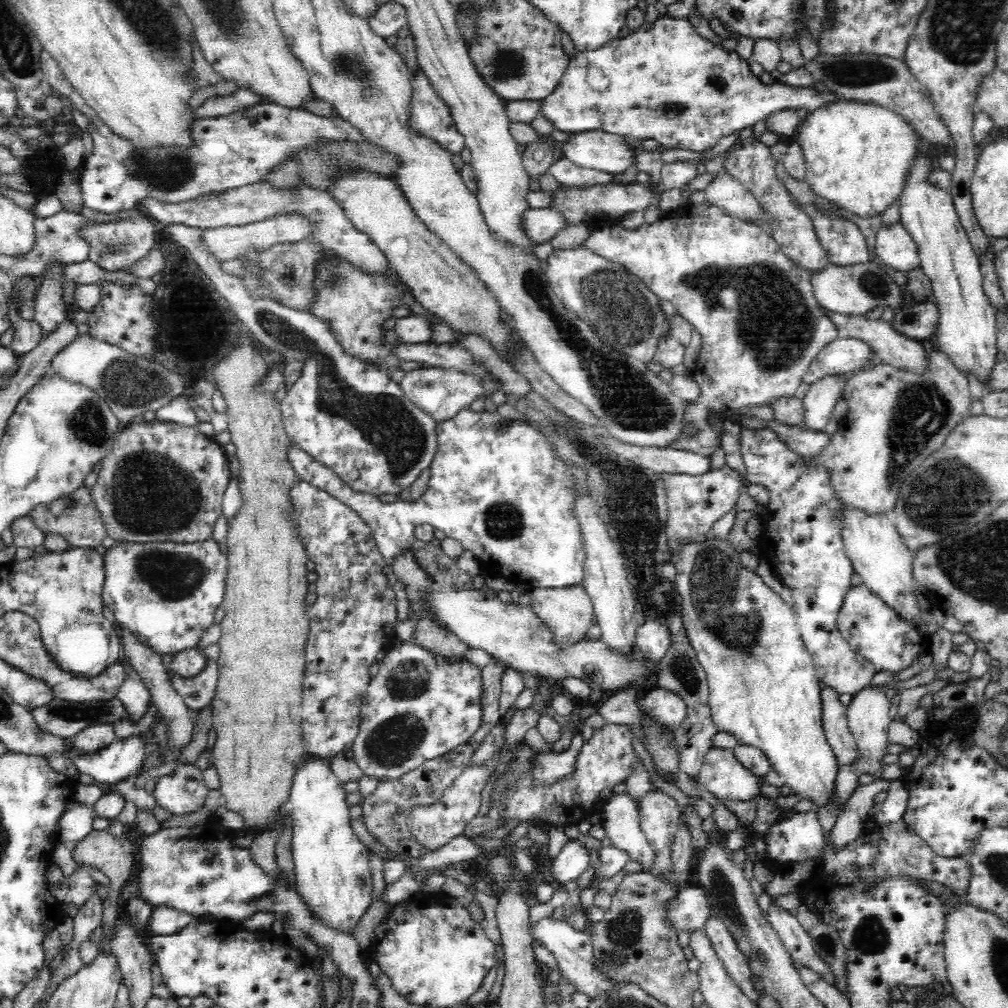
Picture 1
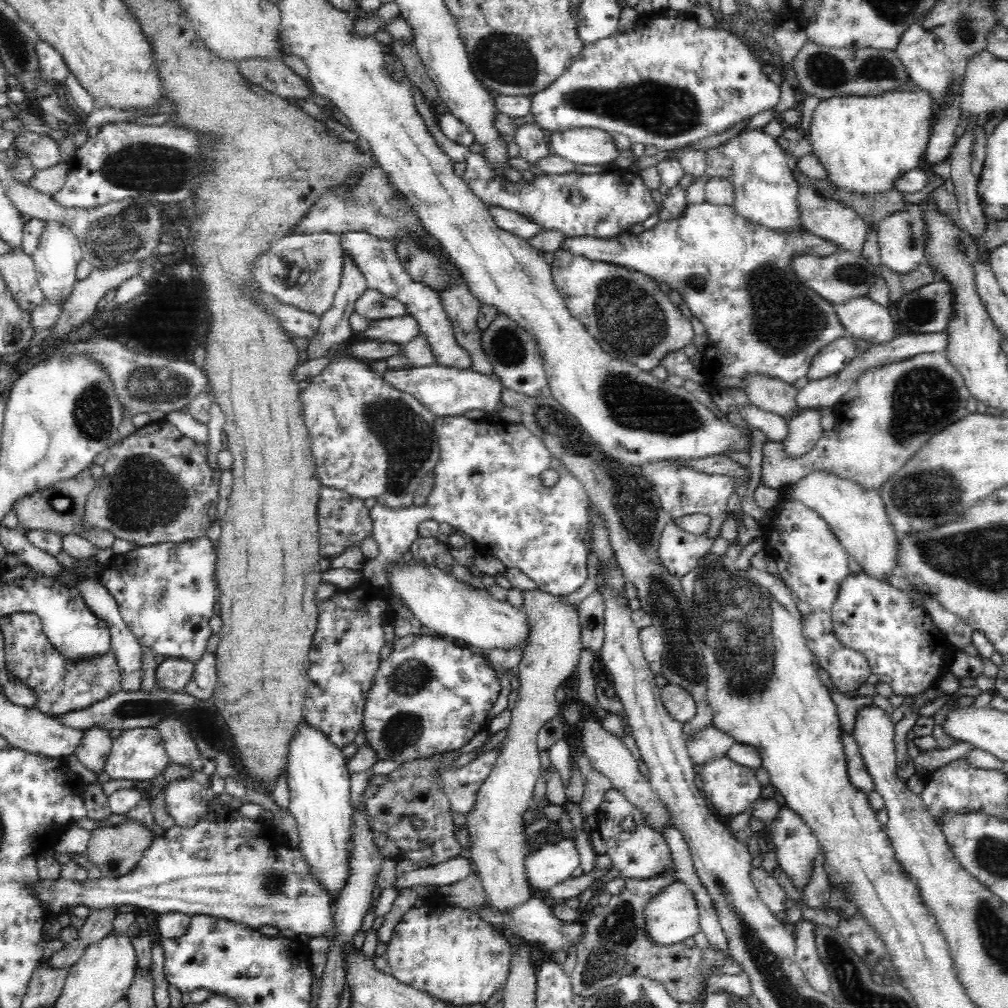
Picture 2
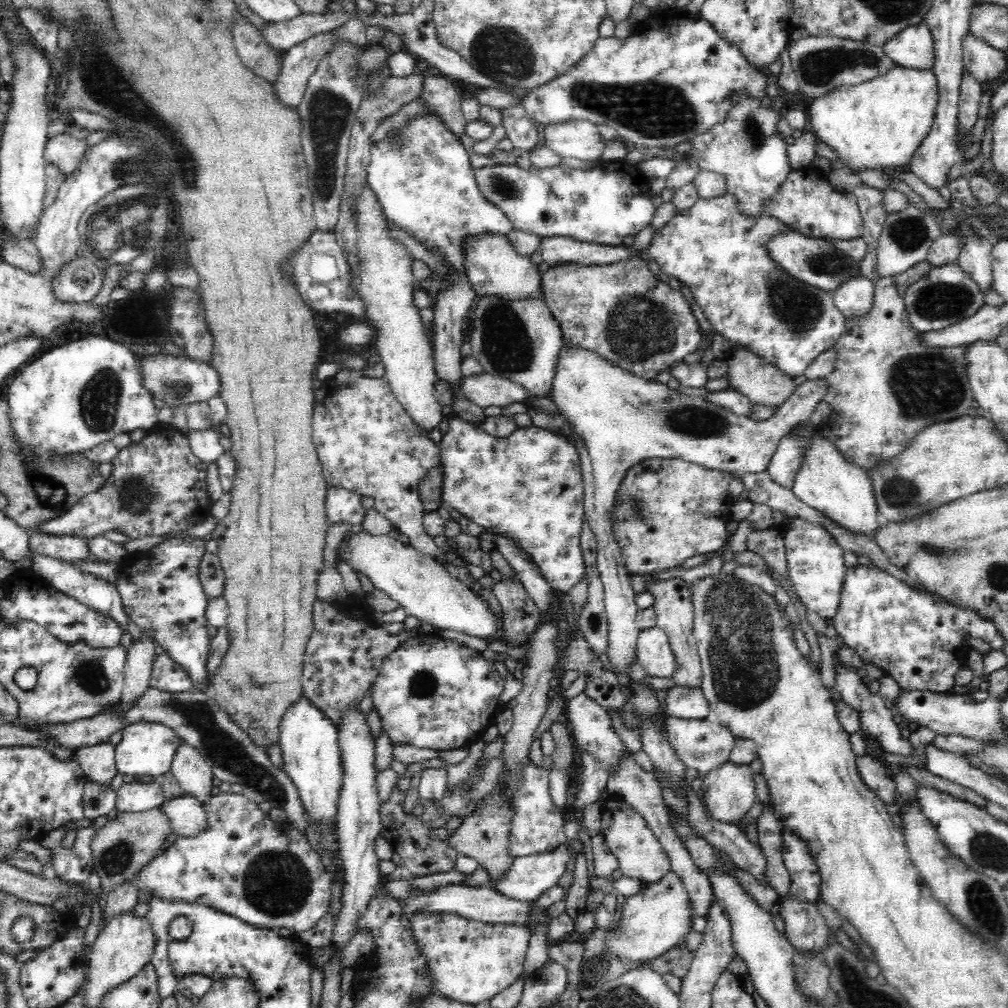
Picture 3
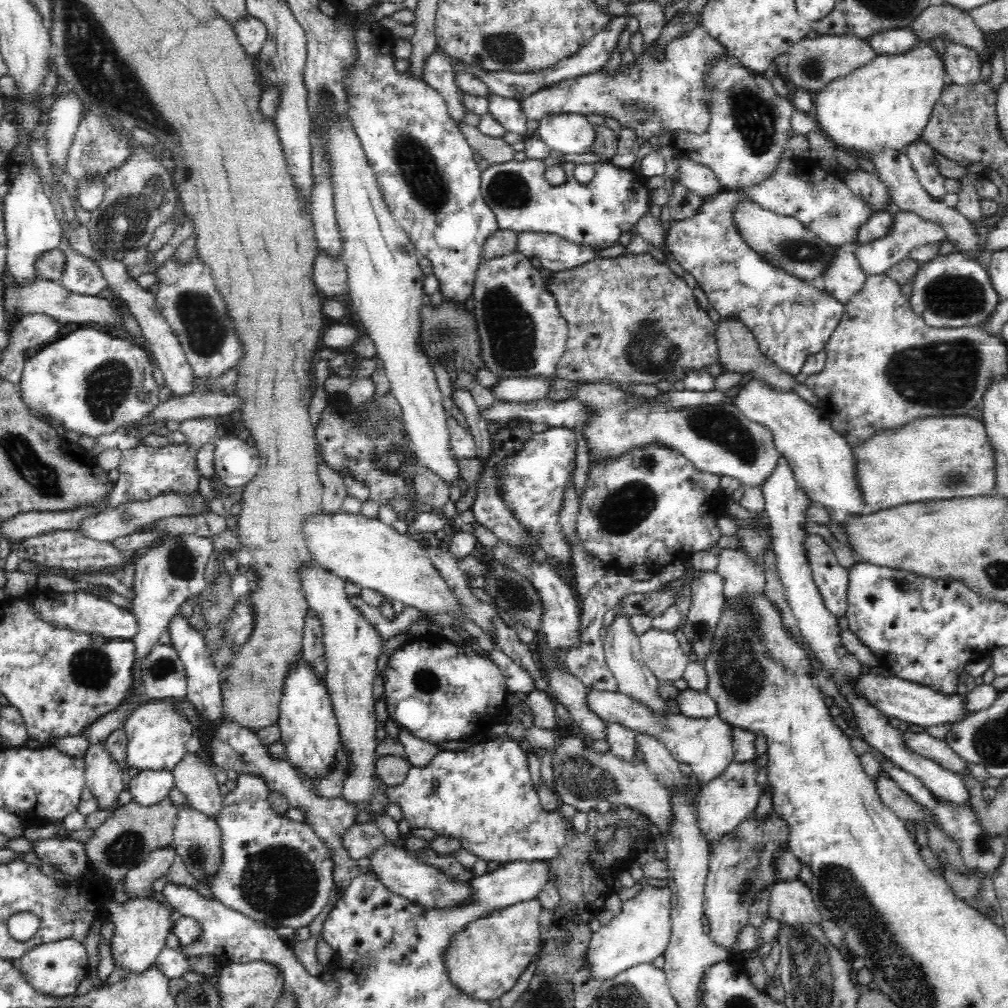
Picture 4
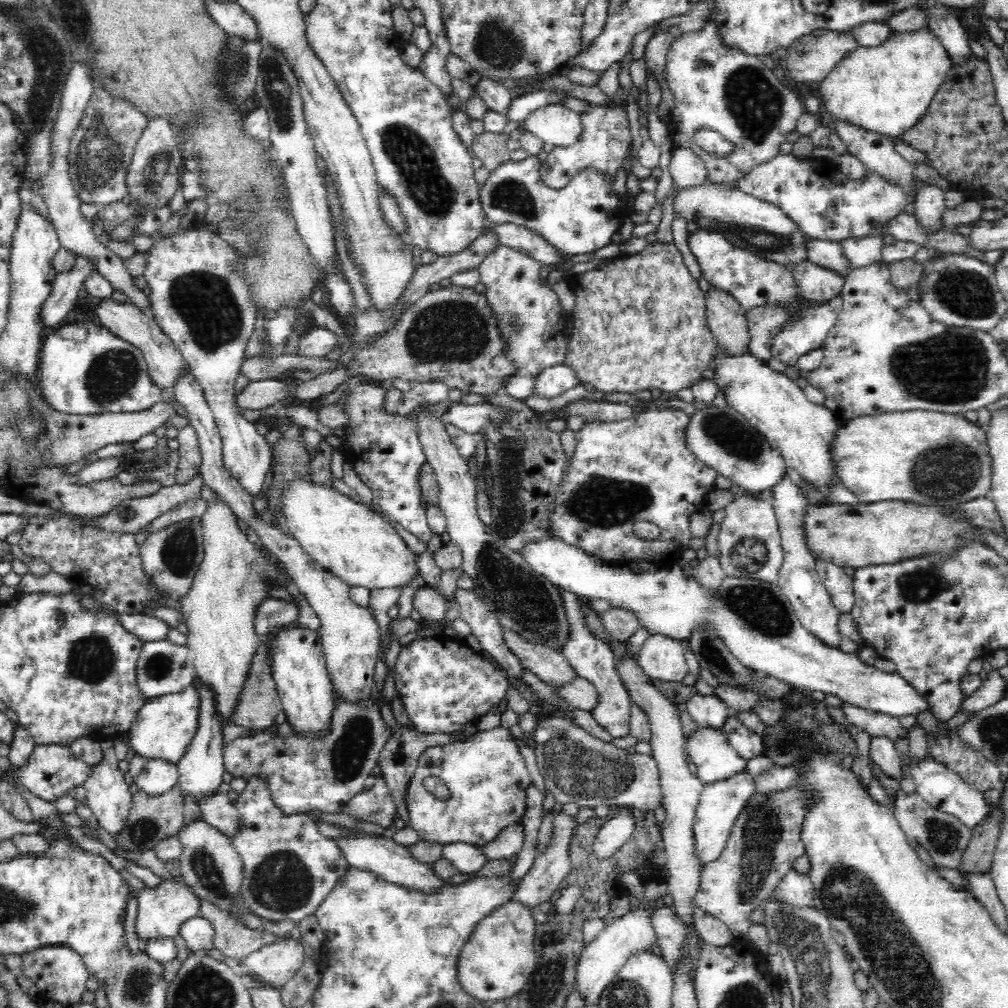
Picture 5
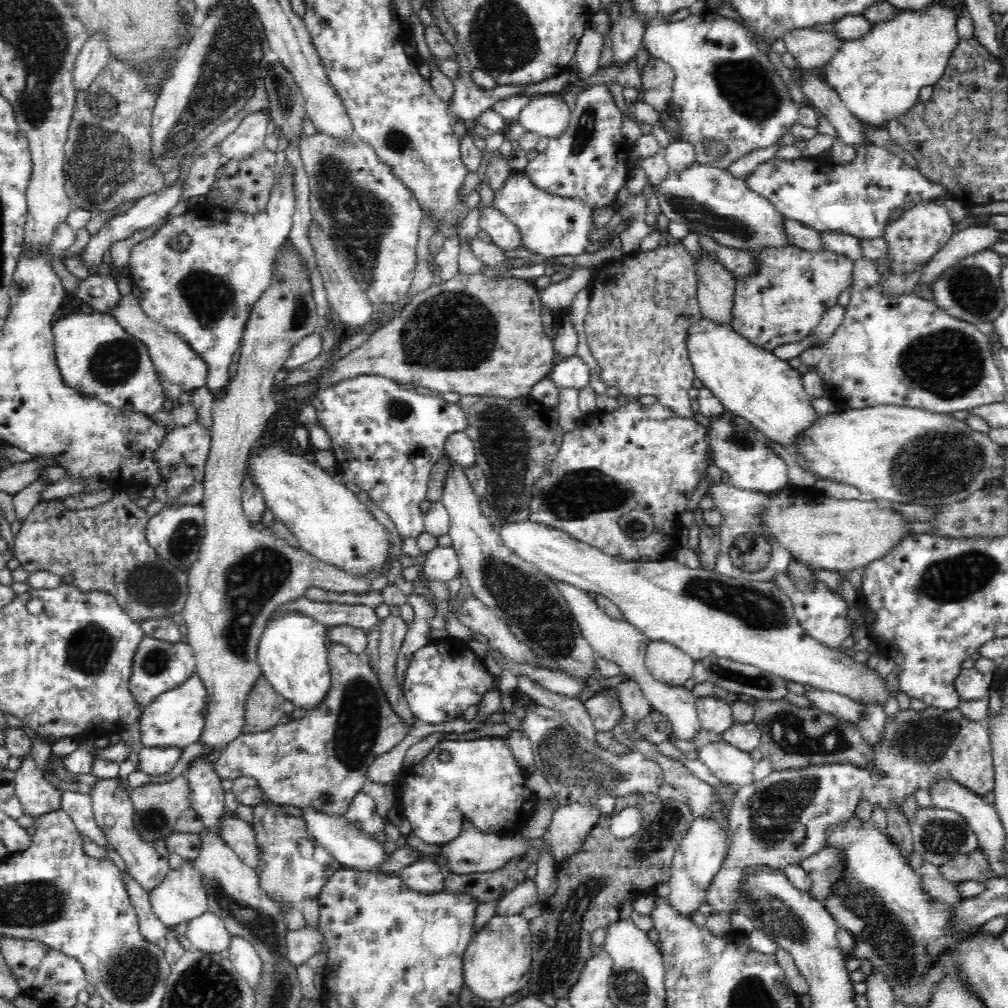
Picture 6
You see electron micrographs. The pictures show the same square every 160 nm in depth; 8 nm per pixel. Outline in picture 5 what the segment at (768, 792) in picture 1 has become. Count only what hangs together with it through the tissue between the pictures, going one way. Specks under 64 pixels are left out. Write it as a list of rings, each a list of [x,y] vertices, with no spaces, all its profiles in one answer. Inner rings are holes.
[[[747,769],[730,779],[720,780],[703,787],[693,826],[695,856],[701,860],[701,864],[706,865],[720,856],[738,816],[742,814],[747,802],[750,802],[754,794],[756,794],[756,784]]]

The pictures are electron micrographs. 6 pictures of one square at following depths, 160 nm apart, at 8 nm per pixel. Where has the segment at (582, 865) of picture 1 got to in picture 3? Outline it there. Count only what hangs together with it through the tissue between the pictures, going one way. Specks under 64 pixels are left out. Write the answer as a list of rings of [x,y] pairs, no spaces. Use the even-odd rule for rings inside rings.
[[[564,841],[561,846],[552,852],[534,853],[529,856],[515,857],[514,862],[509,866],[508,874],[490,888],[495,892],[503,894],[513,900],[524,902],[535,901],[541,894],[546,893],[550,888],[558,885],[558,880],[566,873],[567,866],[574,857],[574,848],[571,841]]]

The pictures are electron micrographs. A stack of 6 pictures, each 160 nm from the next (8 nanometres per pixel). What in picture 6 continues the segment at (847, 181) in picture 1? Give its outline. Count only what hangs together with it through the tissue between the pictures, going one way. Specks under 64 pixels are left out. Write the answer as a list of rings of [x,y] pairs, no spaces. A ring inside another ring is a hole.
[[[932,3],[930,8],[922,10],[922,13],[916,10],[898,11],[889,21],[872,24],[865,37],[844,40],[821,74],[828,86],[838,94],[844,106],[859,121],[873,127],[884,128],[890,119],[901,117],[918,103],[920,90],[924,86],[933,87],[942,78],[959,41],[955,26],[954,10],[946,4]]]

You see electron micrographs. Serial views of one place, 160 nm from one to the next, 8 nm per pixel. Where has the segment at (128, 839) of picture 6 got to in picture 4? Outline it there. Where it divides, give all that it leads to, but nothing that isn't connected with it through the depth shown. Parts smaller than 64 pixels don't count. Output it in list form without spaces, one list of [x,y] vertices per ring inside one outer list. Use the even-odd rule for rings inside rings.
[[[105,744],[90,745],[83,757],[85,788],[100,801],[100,809],[113,807],[115,798],[124,787],[123,770],[106,749]]]

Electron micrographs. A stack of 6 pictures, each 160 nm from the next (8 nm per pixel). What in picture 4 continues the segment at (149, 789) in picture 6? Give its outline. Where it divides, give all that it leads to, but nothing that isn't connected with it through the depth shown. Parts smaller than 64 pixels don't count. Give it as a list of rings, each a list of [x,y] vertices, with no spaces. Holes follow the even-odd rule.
[[[170,797],[163,798],[162,802],[150,807],[130,802],[112,813],[101,826],[93,829],[85,842],[87,858],[93,863],[95,872],[107,880],[111,890],[116,892],[118,881],[132,867],[139,865],[149,852],[172,844],[177,813],[178,808],[170,801]]]

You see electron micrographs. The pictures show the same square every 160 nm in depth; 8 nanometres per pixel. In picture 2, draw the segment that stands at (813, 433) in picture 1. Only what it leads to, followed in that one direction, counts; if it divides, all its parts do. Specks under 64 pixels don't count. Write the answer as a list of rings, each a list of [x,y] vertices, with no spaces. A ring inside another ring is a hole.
[[[753,405],[742,408],[736,417],[747,422],[751,428],[758,428],[766,435],[766,440],[783,444],[787,437],[788,420],[772,412],[761,410]]]

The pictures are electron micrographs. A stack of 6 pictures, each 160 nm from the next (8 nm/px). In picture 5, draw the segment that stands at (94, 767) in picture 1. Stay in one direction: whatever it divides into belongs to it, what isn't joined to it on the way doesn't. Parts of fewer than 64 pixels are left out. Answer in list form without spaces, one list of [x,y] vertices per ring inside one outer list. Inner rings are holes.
[[[192,684],[176,694],[167,694],[146,701],[138,710],[127,730],[130,749],[136,756],[147,760],[164,760],[178,765],[190,742],[194,739],[198,726],[198,691]]]

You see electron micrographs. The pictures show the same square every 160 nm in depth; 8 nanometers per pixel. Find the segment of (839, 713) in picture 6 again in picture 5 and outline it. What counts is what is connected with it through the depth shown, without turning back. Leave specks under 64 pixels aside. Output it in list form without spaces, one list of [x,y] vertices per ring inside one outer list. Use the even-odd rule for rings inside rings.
[[[850,703],[843,704],[843,712],[846,720],[854,726],[858,726],[860,730],[868,732],[872,738],[888,738],[892,743],[896,743],[899,739],[908,739],[908,728],[902,727],[898,718],[889,714],[882,714],[852,706]]]

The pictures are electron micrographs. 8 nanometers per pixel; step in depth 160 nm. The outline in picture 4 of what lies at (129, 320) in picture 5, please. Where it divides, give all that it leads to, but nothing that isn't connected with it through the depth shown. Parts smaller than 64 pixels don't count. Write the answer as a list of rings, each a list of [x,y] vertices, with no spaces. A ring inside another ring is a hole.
[[[38,277],[24,285],[18,285],[14,282],[5,287],[5,294],[3,295],[3,310],[5,310],[6,326],[8,328],[20,322],[21,318],[34,314],[46,315],[60,325],[100,322],[100,324],[120,326],[120,313],[113,310],[109,303],[110,299],[104,300],[96,296],[82,296],[70,292],[59,281],[52,281],[44,277]]]

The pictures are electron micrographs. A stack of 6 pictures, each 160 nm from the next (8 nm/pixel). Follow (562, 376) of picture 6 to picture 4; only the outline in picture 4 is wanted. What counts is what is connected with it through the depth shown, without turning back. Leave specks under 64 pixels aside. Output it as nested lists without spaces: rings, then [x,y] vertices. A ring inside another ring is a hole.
[[[524,377],[521,379],[501,378],[492,388],[488,388],[496,402],[520,404],[545,399],[550,384],[540,377]]]

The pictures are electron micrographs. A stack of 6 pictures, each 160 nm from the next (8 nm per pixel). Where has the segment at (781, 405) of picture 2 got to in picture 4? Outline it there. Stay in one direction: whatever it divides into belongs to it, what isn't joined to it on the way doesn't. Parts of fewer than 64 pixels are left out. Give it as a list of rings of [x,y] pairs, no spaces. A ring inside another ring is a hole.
[[[721,320],[716,330],[716,343],[720,353],[719,362],[724,370],[730,372],[738,372],[738,374],[752,374],[752,378],[758,378],[770,385],[776,390],[793,390],[797,384],[794,377],[788,374],[785,370],[779,368],[769,358],[763,356],[755,337],[750,333],[750,330],[738,320]]]

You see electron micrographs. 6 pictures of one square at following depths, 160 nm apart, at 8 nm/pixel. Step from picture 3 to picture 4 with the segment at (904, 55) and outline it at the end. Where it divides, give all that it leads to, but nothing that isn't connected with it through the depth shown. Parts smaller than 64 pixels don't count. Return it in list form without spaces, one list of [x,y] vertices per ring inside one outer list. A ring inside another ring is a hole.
[[[908,28],[885,30],[867,40],[878,55],[898,55],[912,50],[922,40]]]

